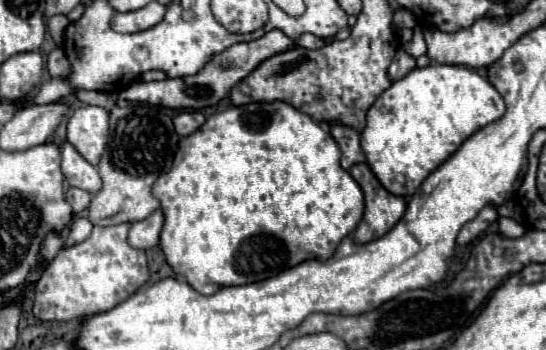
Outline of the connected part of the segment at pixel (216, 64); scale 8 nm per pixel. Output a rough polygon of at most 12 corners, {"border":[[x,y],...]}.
{"border":[[281,31],[215,53],[191,77],[133,83],[125,101],[205,109],[265,57],[295,45]]}

